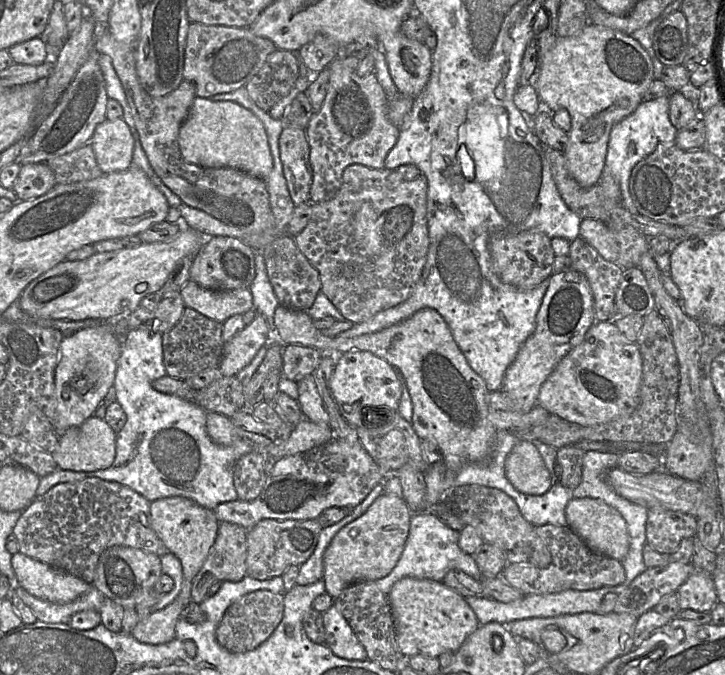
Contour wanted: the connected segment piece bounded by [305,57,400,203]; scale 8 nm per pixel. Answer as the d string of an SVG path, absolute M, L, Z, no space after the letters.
M336 57L328 66L326 96L318 112L313 113L305 133L309 144L312 184L309 201L323 202L340 189L344 169L352 164L384 168L385 159L396 144L400 130L387 115L388 96L374 73L359 76L344 66L345 57Z

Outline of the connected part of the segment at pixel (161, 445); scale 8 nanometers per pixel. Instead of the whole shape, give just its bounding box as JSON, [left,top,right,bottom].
[36,317,257,510]

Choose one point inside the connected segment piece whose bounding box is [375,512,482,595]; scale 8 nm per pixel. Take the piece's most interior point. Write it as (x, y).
(432, 549)

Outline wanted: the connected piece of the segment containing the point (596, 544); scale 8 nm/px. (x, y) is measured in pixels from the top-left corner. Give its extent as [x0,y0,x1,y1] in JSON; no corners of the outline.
[565,498,629,562]

